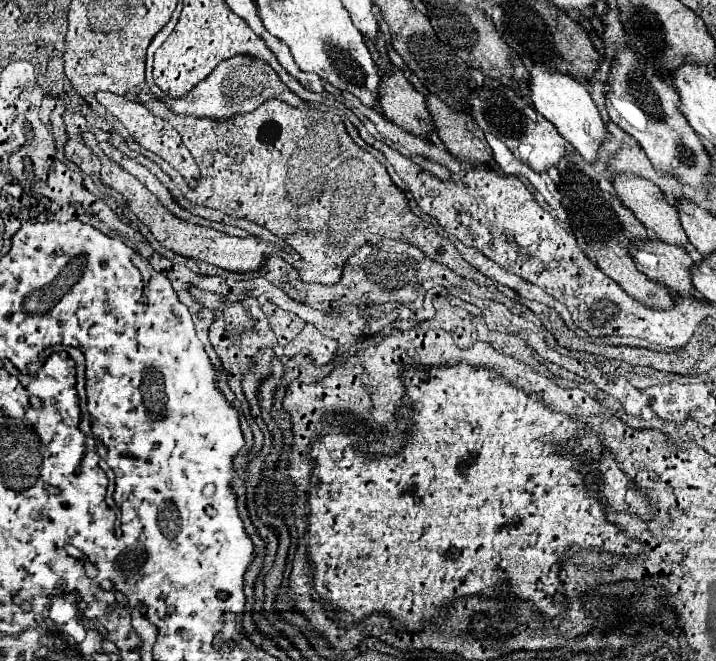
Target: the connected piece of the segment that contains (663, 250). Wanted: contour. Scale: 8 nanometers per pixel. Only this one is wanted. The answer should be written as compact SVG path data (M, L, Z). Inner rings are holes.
M644 238L640 242L640 248L652 252L658 260L656 266L640 266L640 270L648 278L664 284L666 288L674 290L680 296L694 294L694 286L692 286L690 274L688 274L694 260L688 256L688 252L682 246L668 244L660 238Z

